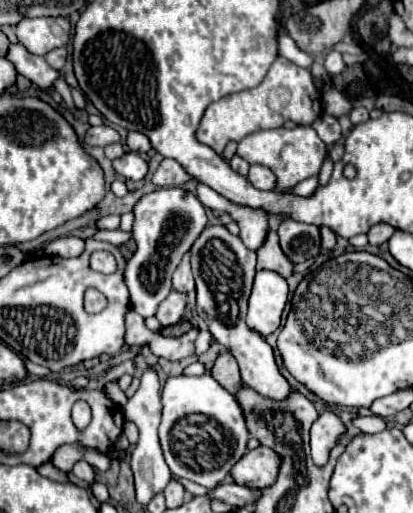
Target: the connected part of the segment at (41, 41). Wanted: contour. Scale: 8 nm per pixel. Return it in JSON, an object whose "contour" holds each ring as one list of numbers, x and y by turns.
{"contour":[[64,17,24,18,16,26,18,40,28,52,44,56,70,40,70,22]]}

